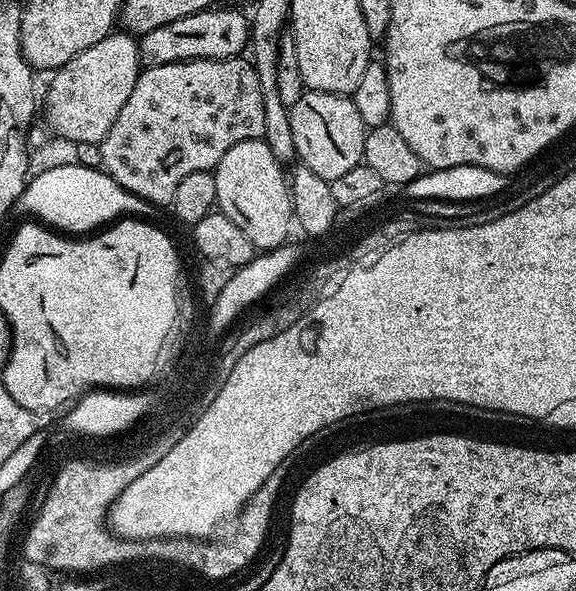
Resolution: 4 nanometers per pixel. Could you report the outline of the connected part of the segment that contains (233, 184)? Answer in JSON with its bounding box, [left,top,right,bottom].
[214,139,294,252]

